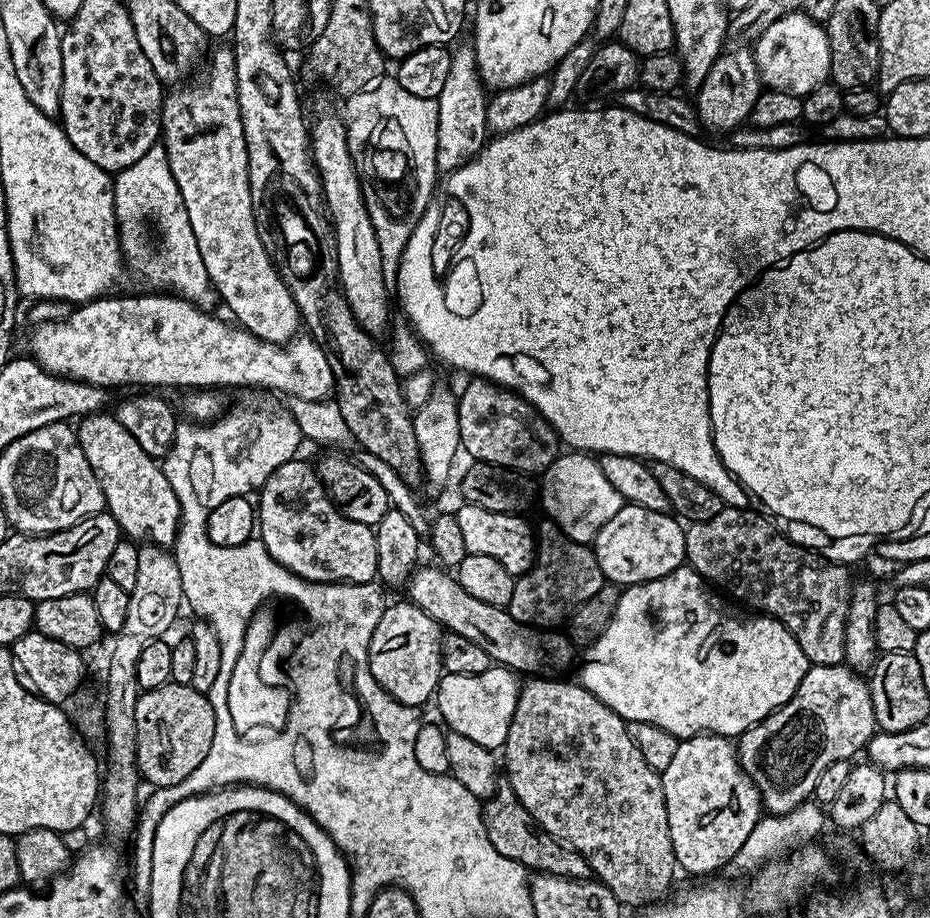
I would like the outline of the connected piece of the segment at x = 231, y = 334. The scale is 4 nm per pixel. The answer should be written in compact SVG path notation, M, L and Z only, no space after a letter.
M175 294L148 295L152 296L109 295L73 307L65 320L48 320L33 330L31 355L55 376L67 376L69 380L80 380L105 390L124 388L127 384L149 384L152 390L225 390L245 385L284 392L285 397L326 400L333 395L336 379L330 370L328 355L311 335L297 334L286 344L271 344L235 323L227 324L211 316L211 311L198 308Z

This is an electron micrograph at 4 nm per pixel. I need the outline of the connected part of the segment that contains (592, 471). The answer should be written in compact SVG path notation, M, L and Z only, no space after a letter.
M565 451L542 473L544 489L539 489L538 496L544 499L544 508L548 511L547 519L556 524L563 535L579 544L591 545L596 539L598 530L618 514L625 501L614 490L610 478L602 474L600 461L595 455Z

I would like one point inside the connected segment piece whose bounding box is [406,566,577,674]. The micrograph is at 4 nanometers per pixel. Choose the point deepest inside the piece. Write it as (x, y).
(529, 648)

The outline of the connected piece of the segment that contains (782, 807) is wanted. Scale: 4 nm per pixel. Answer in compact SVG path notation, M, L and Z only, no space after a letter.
M813 664L794 689L790 702L786 702L777 712L771 712L760 724L748 728L738 738L738 751L742 770L754 782L760 792L760 803L765 813L781 816L794 806L813 799L812 791L818 786L818 778L830 762L852 760L855 752L863 753L870 738L876 733L874 702L869 681L864 680L859 671L847 664L822 666Z

